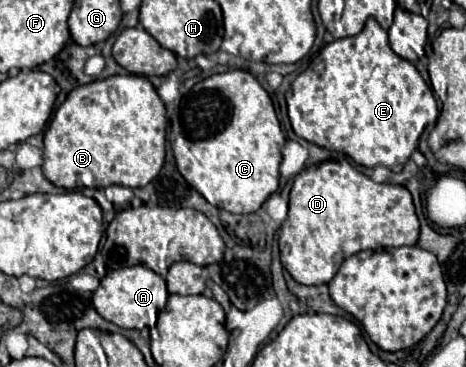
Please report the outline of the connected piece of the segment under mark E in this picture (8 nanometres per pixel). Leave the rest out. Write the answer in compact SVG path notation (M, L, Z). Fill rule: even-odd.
M368 19L366 27L358 35L328 43L320 51L320 55L308 65L308 69L292 81L290 91L286 93L286 103L292 129L298 137L324 149L342 151L358 165L384 165L390 171L402 171L412 151L418 149L418 139L422 131L429 123L438 119L438 104L432 89L426 85L412 63L400 59L390 49L388 33L374 19Z

